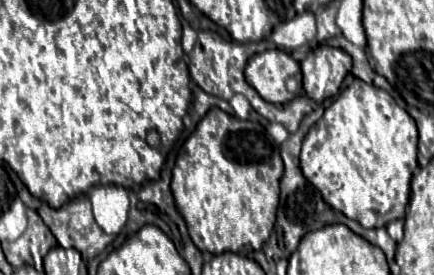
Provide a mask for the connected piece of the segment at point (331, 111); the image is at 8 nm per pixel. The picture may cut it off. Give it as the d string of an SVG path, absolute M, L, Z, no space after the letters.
M355 80L325 110L321 120L309 128L303 140L299 168L333 210L357 220L363 228L381 228L405 216L411 176L418 168L418 137L415 120L411 120L411 116L397 106L392 96L373 84Z

